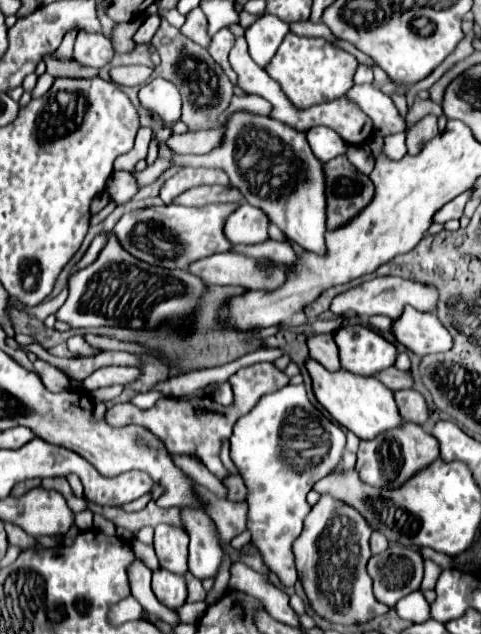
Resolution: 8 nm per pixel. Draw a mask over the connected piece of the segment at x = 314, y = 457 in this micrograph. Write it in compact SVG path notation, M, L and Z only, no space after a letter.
M289 384L265 394L233 428L231 460L239 468L249 490L247 528L263 562L279 576L285 588L297 582L293 542L299 538L303 520L311 510L305 496L317 480L327 476L341 462L343 448L343 428L311 404L303 384Z

